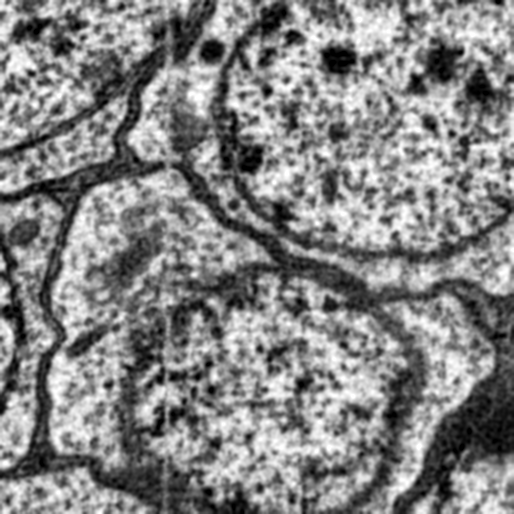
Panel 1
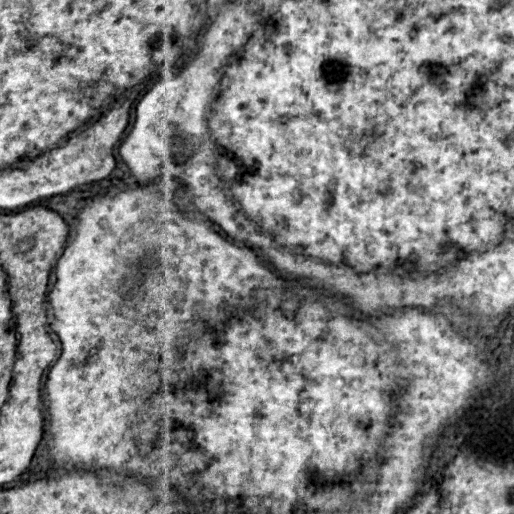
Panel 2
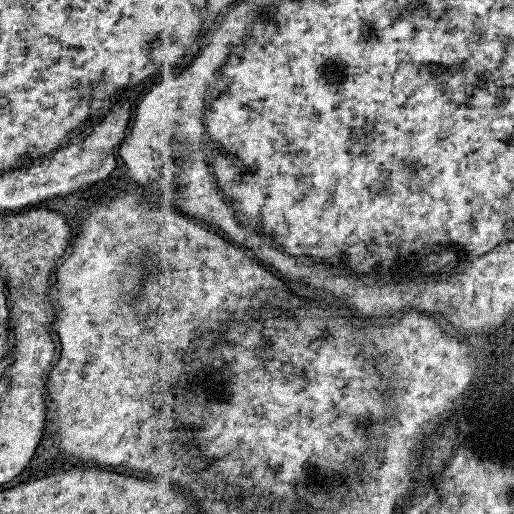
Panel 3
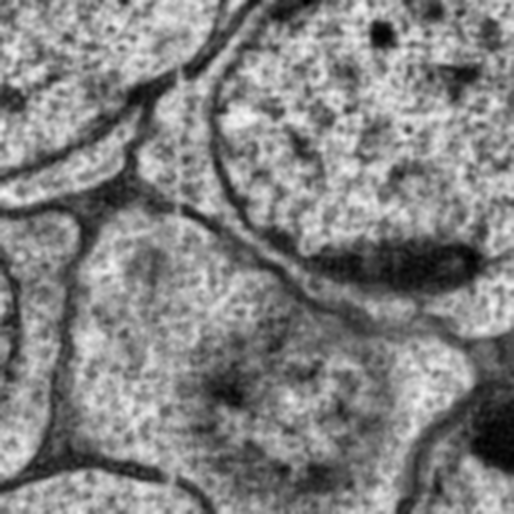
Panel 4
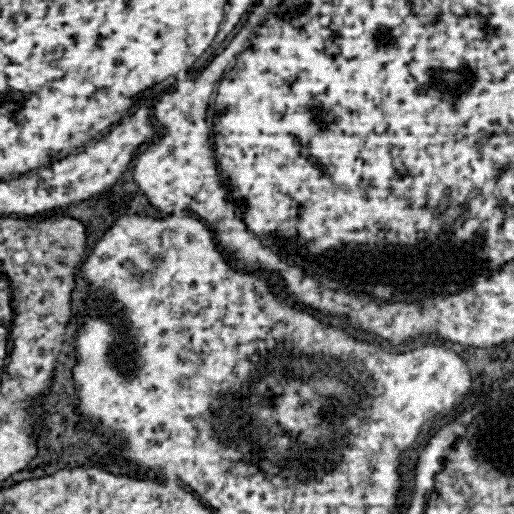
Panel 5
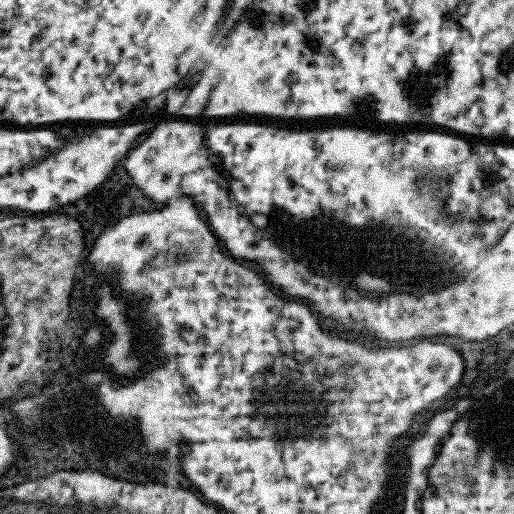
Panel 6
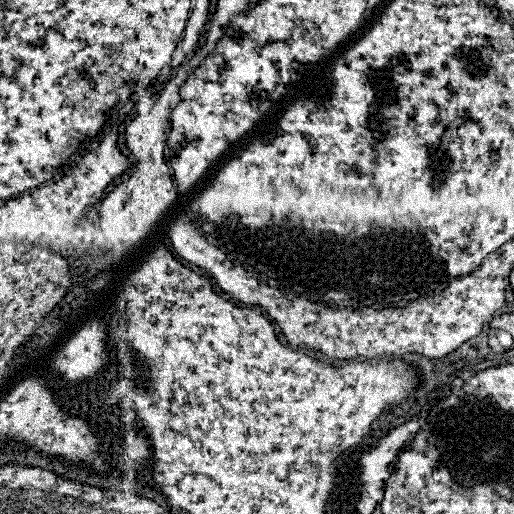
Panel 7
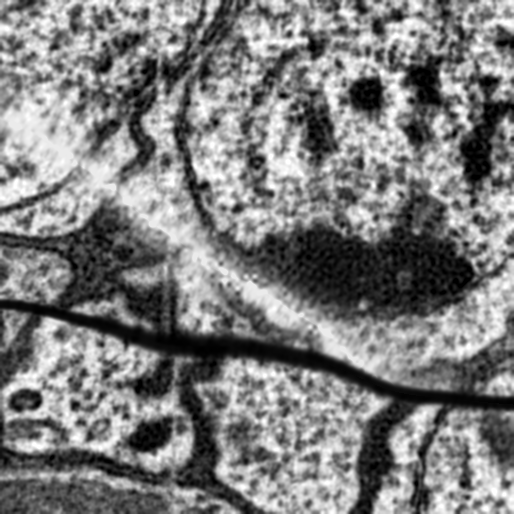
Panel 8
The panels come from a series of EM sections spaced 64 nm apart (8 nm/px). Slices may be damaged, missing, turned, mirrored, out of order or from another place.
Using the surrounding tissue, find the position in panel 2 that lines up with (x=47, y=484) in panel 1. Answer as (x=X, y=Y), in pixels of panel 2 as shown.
(x=47, y=497)

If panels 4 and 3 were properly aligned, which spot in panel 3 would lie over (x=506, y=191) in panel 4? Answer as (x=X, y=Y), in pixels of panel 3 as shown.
(x=495, y=186)

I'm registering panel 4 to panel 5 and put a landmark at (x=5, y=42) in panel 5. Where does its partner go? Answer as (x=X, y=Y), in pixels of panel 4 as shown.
(x=2, y=41)

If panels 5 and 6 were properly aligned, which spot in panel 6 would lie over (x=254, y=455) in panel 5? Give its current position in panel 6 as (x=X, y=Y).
(x=255, y=449)

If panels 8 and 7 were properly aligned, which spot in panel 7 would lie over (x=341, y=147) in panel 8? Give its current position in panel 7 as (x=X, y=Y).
(x=292, y=137)

